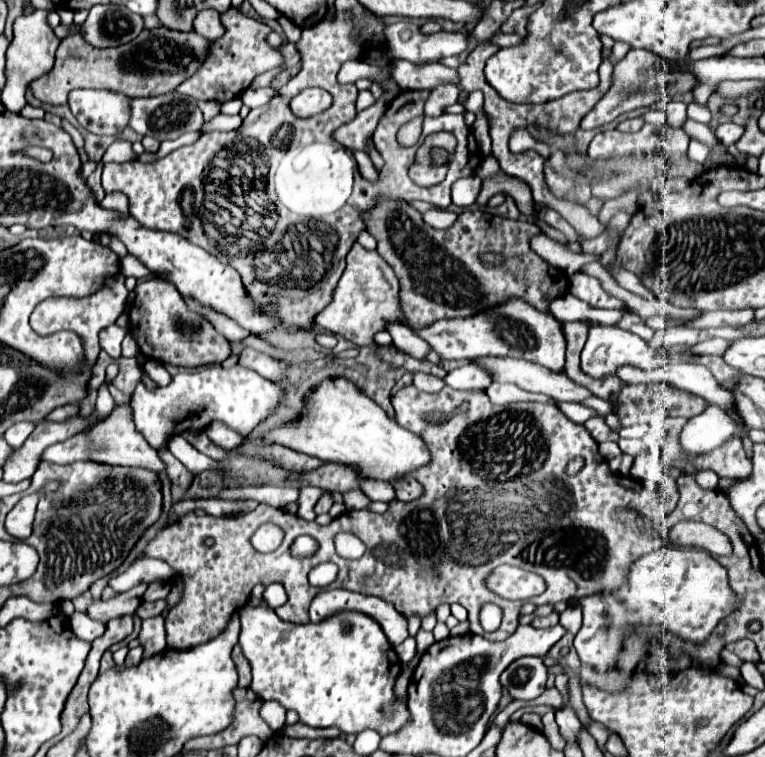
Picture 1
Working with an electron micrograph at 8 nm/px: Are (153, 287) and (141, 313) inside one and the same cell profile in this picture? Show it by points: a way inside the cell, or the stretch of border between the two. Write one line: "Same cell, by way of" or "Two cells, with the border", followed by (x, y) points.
Same cell, by way of (143, 306)

